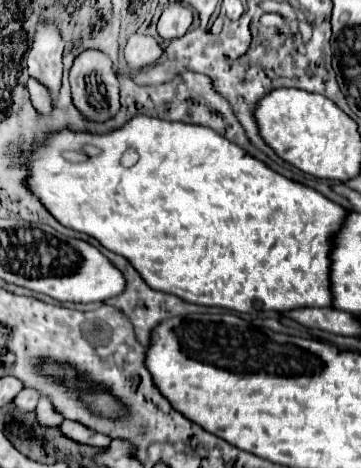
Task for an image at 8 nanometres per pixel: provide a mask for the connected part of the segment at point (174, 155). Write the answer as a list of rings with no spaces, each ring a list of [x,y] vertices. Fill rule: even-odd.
[[[135,115],[131,121],[127,121],[123,127],[95,135],[85,131],[73,131],[73,129],[61,129],[45,135],[43,139],[35,141],[35,147],[31,153],[27,153],[27,177],[23,179],[29,193],[33,193],[41,205],[67,229],[85,233],[89,237],[95,237],[105,249],[123,255],[143,277],[143,281],[163,293],[171,293],[181,297],[183,301],[207,305],[207,307],[223,307],[237,313],[259,313],[259,311],[289,311],[297,307],[331,307],[331,291],[329,291],[329,251],[331,251],[331,237],[335,231],[343,225],[345,209],[329,199],[325,199],[319,191],[309,189],[301,183],[289,181],[283,175],[271,171],[263,161],[247,155],[243,149],[227,141],[225,137],[219,137],[213,129],[201,127],[201,125],[189,125],[189,123],[171,123],[155,117]],[[127,149],[137,151],[137,163],[131,167],[125,167],[121,163]]]

